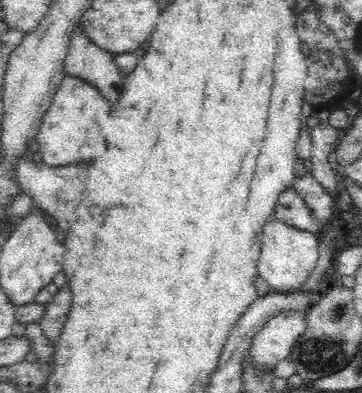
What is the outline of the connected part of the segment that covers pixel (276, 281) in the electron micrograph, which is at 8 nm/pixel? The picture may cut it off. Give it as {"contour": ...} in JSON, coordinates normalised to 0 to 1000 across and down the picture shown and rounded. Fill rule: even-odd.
{"contour":[[[746,550],[724,580],[710,692],[743,723],[749,743],[801,743],[840,723],[878,667],[881,603],[873,593],[823,585]]]}

